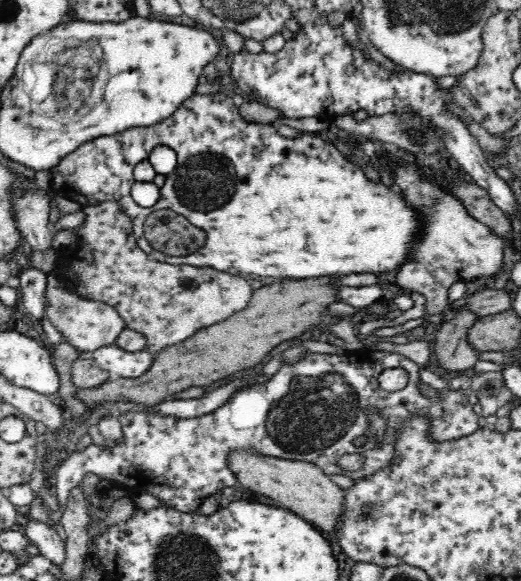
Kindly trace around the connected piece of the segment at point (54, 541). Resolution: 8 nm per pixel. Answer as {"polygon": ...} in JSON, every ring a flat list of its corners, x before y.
{"polygon":[[27,513,22,514,25,526,25,535,31,543,32,549,43,554,43,557,50,559,53,563,61,565,65,561,65,546,59,533,55,529,55,524,31,518]]}

